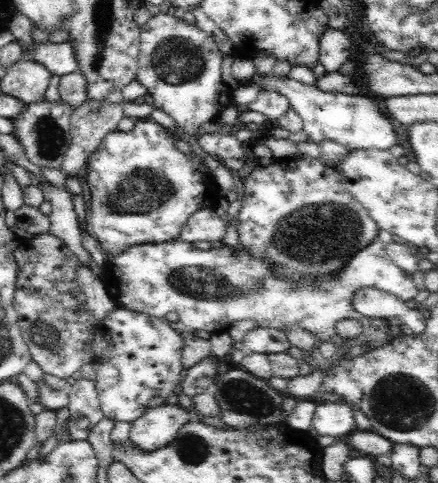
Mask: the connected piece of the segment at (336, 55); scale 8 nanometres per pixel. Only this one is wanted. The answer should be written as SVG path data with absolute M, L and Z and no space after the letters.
M324 26L318 39L319 60L325 71L335 71L342 63L350 59L353 51L350 46L351 37L347 31Z

